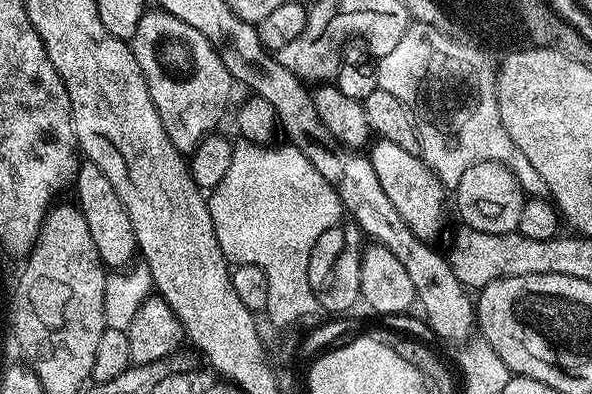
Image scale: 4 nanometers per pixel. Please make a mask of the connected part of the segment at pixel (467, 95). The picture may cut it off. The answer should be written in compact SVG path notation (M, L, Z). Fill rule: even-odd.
M429 21L410 22L409 28L403 33L403 41L399 41L391 53L380 56L375 63L377 85L387 89L391 97L399 97L413 118L421 146L421 160L437 174L438 181L446 189L456 189L459 177L463 177L467 169L476 167L478 163L502 163L521 183L522 191L533 197L540 196L545 191L545 182L526 170L523 165L527 164L527 157L523 149L519 149L519 145L511 141L507 129L503 129L497 104L497 72L494 64L489 64L488 57L479 48L460 43L431 24ZM421 91L429 91L422 103Z

